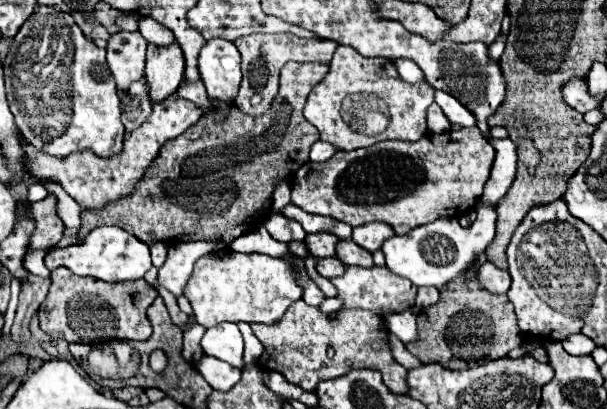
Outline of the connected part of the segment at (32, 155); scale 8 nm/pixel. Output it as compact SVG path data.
M172 94L164 102L154 104L152 116L140 128L136 128L132 134L128 134L124 138L124 148L116 156L100 158L94 152L84 150L84 152L70 154L66 158L56 158L56 156L44 154L44 152L40 152L34 146L24 142L26 164L36 178L60 182L64 186L64 190L84 210L96 210L96 208L106 206L108 202L116 202L116 200L122 200L124 196L132 194L136 184L144 178L144 172L148 170L148 166L152 166L152 160L156 160L156 156L160 154L160 148L168 140L180 136L190 126L194 126L200 120L200 116L202 116L202 112L190 100L184 100L178 94Z

